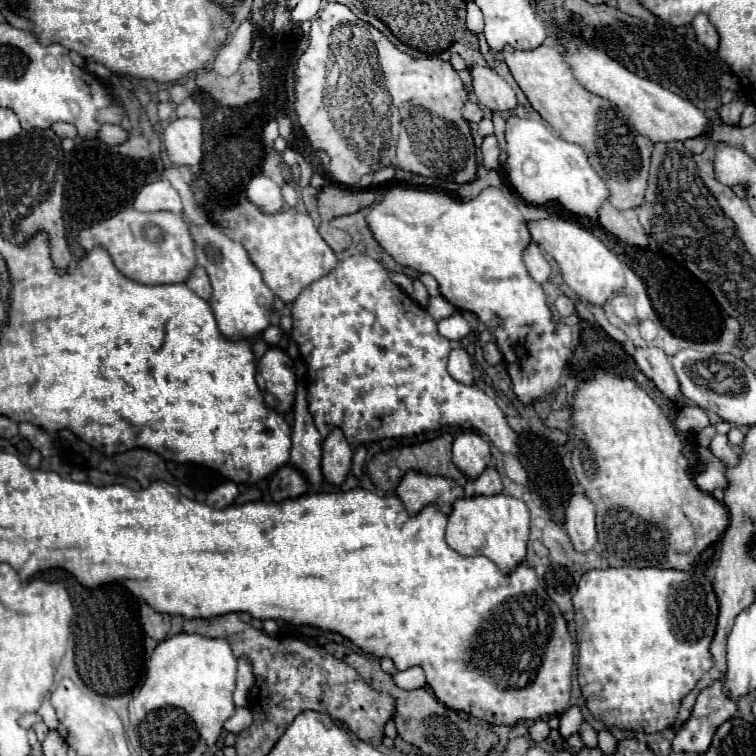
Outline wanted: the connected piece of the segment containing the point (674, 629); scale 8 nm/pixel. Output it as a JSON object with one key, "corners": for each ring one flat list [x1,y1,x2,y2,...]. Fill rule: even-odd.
{"corners":[[621,567,621,569,593,569,587,571,581,581,579,589,573,595,573,607,575,607,575,625,577,625,577,645,579,645,579,663,577,663,577,681,585,699,587,709,593,713,595,719,601,719,607,727,617,727,625,731,635,733,657,733,659,731,659,719,661,719,661,731,669,729,675,721,675,715,679,711,681,699,697,685,697,681,703,677,703,673,709,671,713,659,709,655,709,643,715,635,717,625,717,597,713,591,713,583,695,571,675,571,675,569,633,569,633,567]]}

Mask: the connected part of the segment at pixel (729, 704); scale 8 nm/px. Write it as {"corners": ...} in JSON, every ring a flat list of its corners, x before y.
{"corners":[[715,681,709,689,701,691,687,723,677,731,673,739,673,751,677,753,705,753,711,745,715,731,737,711,735,701,723,691,723,683]]}

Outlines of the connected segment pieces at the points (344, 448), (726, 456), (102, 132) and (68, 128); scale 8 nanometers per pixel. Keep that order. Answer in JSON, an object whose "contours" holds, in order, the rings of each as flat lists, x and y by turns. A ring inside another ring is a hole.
{"contours":[[[331,431,331,435,323,441,323,461,321,471,329,485,339,487,351,469,353,451,349,443,343,439,341,431]],[[715,435,709,449,711,449,711,453,713,453,717,459,721,459,725,465,735,465,735,463,739,461,739,457,733,453,733,449,731,449,731,445,729,445,729,441,727,441,725,435]],[[105,123,101,125,103,129,99,129,97,133,97,139,101,139,105,145,119,145,127,139,127,131,121,129,119,125,111,125,111,123]],[[55,123,55,125,53,125,53,131,55,131,61,139,65,139,65,137,75,139,75,137,77,137,77,129,75,129,75,125,71,125,71,123]]]}

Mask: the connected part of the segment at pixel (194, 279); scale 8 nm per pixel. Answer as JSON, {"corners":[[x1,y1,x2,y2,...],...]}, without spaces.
{"corners":[[197,265,195,267,195,271,191,271,191,275,189,275,189,279,185,281,187,283,187,287,191,289,191,291,195,291,201,299,209,299,211,297,211,283,209,283,209,275,207,275,207,271,201,267,201,265]]}

